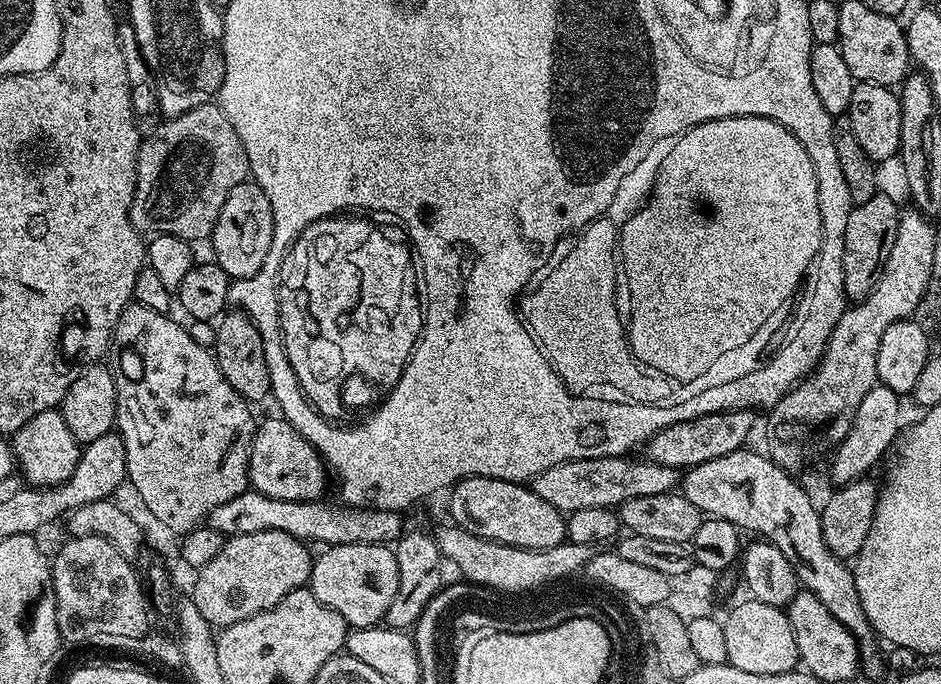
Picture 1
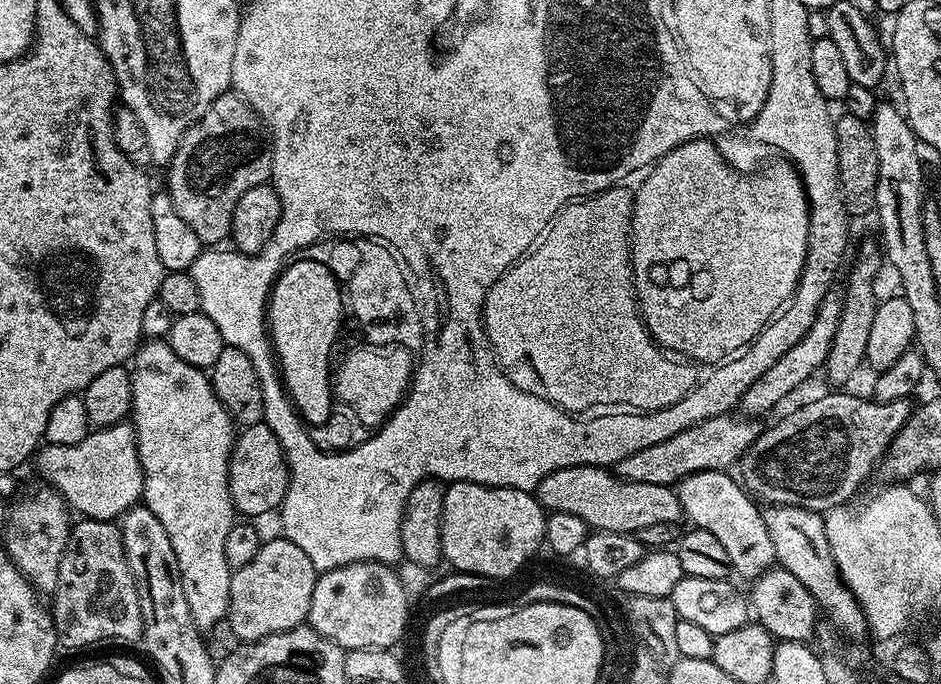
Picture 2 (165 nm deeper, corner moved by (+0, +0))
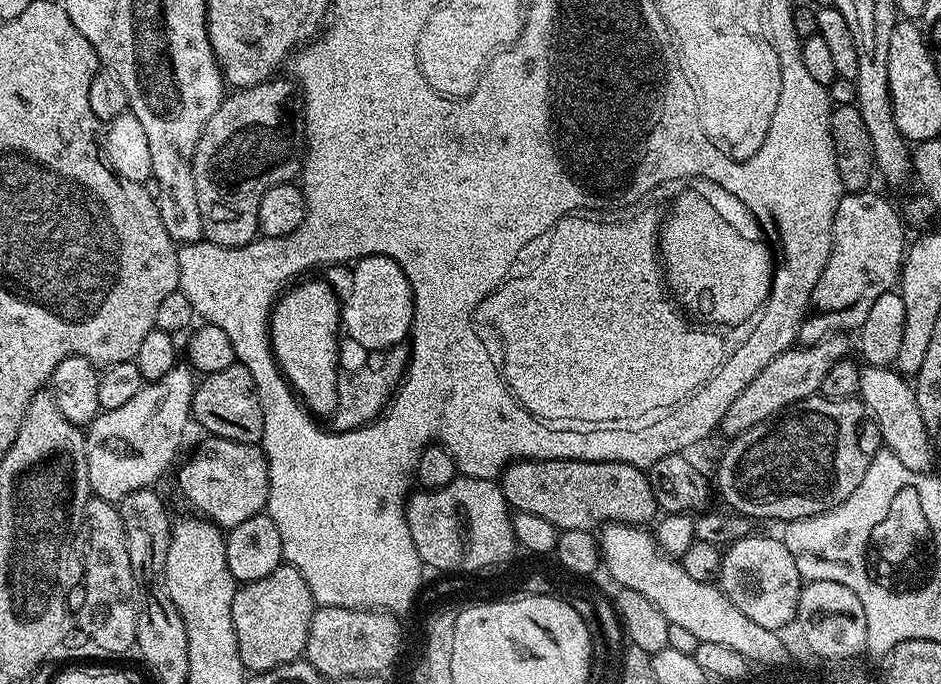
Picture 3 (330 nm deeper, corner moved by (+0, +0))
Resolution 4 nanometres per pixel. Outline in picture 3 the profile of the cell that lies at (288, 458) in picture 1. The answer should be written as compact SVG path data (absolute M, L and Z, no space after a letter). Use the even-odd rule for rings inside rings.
M208 436L192 452L192 457L181 463L175 469L176 488L180 496L188 504L193 504L195 511L204 519L217 524L222 530L230 530L238 526L238 522L246 522L246 518L261 515L268 507L270 494L270 478L268 477L268 463L264 457L264 449L260 444L234 442L221 436Z

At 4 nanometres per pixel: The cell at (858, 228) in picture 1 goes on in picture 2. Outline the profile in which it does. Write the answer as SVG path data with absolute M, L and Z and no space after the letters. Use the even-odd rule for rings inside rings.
M875 239L864 240L860 244L860 257L852 268L852 277L848 280L848 293L843 293L842 318L838 318L838 330L834 330L834 342L823 369L828 372L832 386L848 386L856 376L856 371L865 367L868 355L866 345L870 338L870 329L874 323L874 310L878 303L876 296L876 275L880 267L885 267L886 257L881 245Z

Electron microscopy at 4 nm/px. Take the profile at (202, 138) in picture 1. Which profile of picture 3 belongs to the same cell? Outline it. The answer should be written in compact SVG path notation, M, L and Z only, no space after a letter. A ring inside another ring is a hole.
M291 79L263 80L249 88L241 88L225 95L224 100L210 114L202 138L194 150L194 194L198 194L198 214L202 214L203 239L220 248L241 248L257 239L258 205L262 194L279 184L293 183L299 177L304 162L304 122L298 88Z

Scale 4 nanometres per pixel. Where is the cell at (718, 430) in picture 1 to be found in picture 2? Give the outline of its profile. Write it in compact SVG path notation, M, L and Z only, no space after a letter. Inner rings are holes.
M839 291L826 294L822 306L818 306L818 314L810 330L802 334L802 342L798 342L798 346L790 346L790 350L786 350L786 354L782 354L782 358L778 358L778 362L774 362L774 366L770 366L770 370L766 370L766 374L762 374L762 378L758 378L758 382L754 382L746 394L742 394L738 408L743 415L749 418L764 417L766 412L774 411L795 388L802 387L816 371L823 369L834 342L834 330L838 330L838 318L842 318L843 305Z

